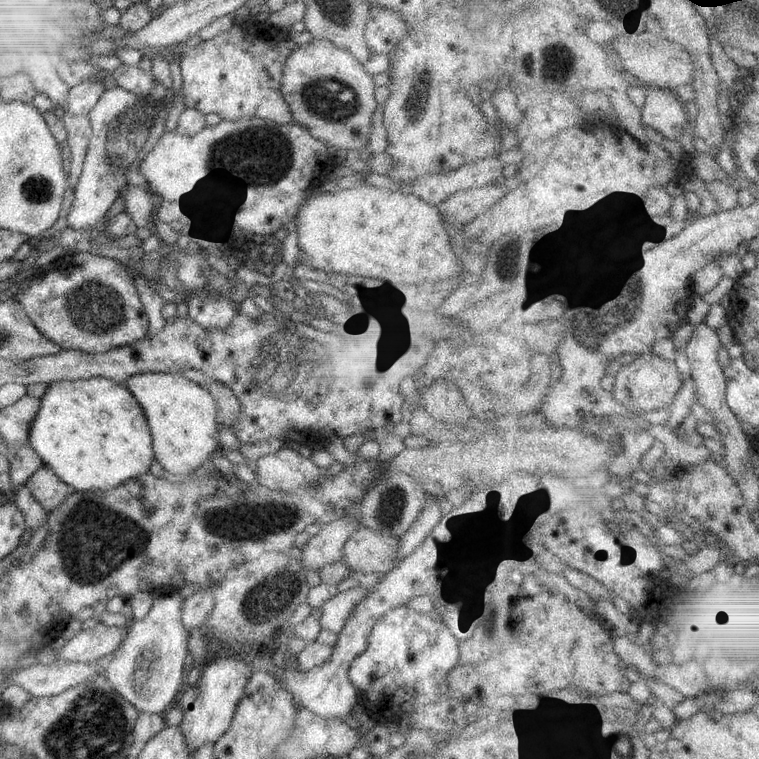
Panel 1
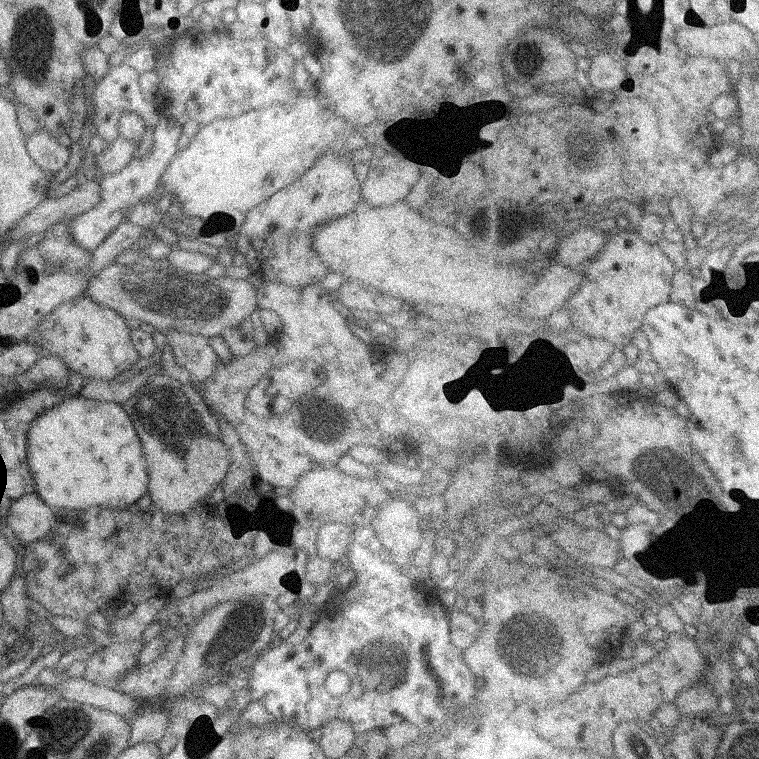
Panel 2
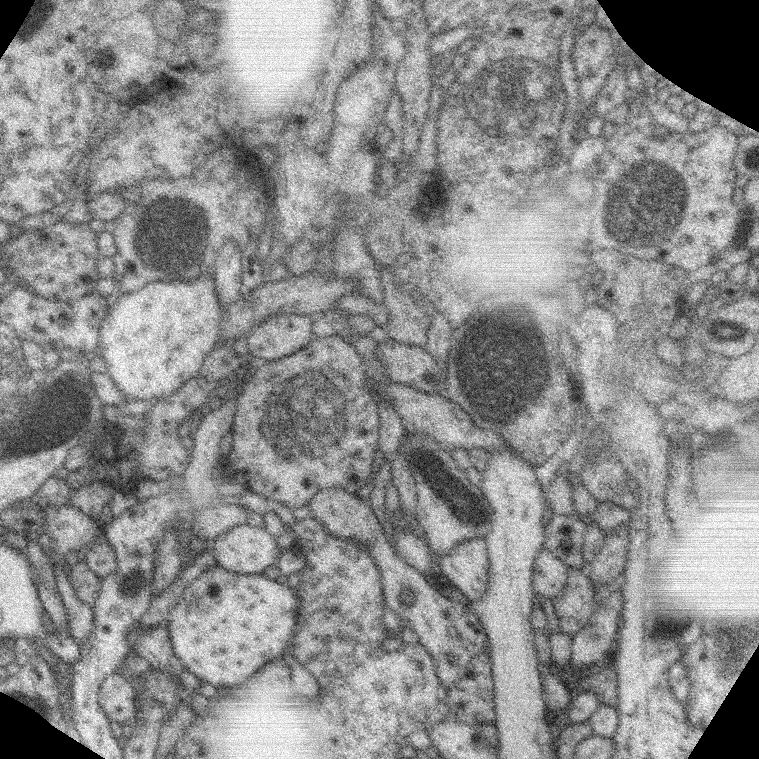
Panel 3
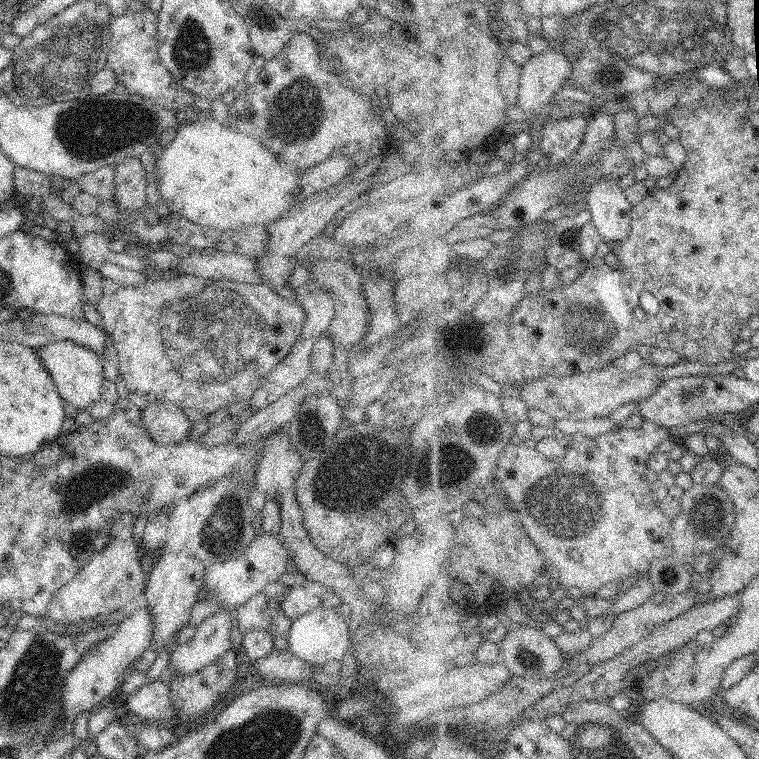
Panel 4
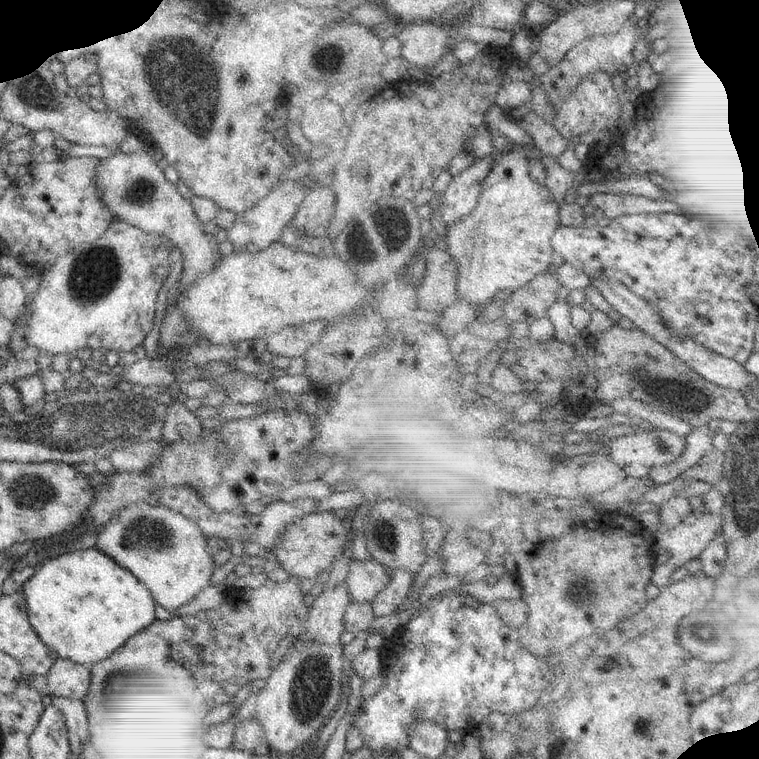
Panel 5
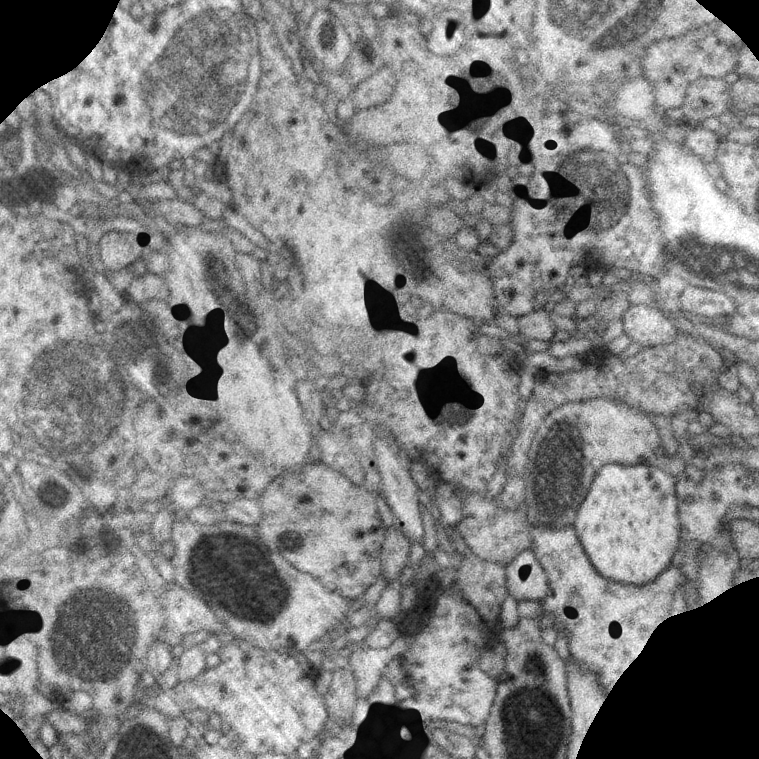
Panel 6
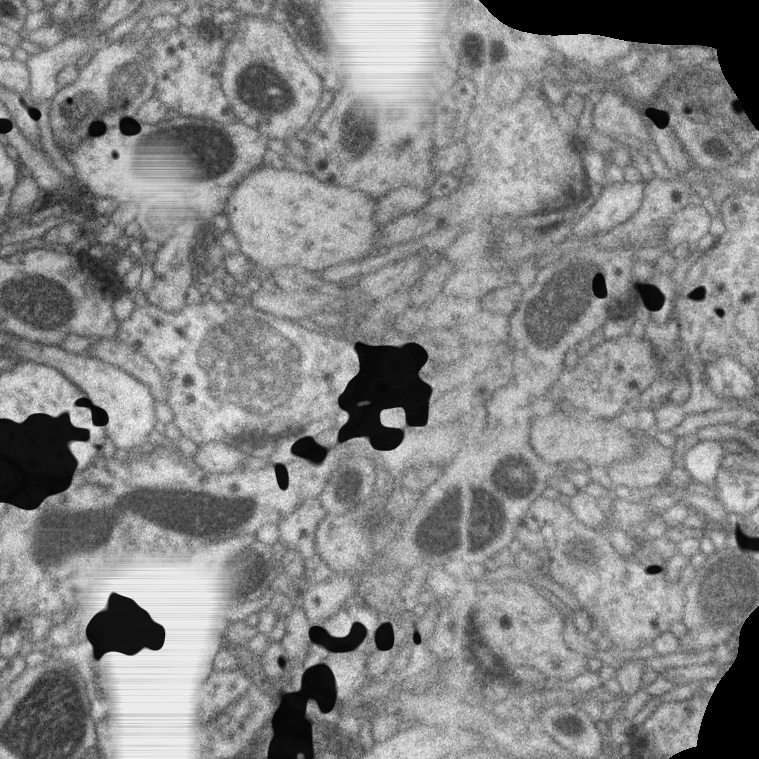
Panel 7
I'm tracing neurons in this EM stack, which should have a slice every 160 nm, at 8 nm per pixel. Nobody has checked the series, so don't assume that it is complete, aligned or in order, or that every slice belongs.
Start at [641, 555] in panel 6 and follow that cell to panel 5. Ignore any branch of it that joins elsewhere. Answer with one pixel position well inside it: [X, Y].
[82, 605]

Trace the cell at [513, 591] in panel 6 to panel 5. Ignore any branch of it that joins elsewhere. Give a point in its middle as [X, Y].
[11, 503]

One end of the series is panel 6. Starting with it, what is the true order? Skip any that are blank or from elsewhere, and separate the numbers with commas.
6, 2, 5, 1, 7, 4, 3

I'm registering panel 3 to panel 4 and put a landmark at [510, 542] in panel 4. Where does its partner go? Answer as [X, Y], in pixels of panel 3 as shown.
[642, 281]

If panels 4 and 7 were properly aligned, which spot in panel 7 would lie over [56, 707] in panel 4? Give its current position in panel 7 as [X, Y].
[70, 726]

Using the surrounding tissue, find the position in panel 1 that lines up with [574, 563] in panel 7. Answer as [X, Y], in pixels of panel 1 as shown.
[615, 576]

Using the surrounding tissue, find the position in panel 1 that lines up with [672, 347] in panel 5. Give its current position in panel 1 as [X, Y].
[736, 486]

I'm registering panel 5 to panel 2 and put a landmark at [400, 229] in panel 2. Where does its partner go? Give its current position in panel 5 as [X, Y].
[287, 268]

